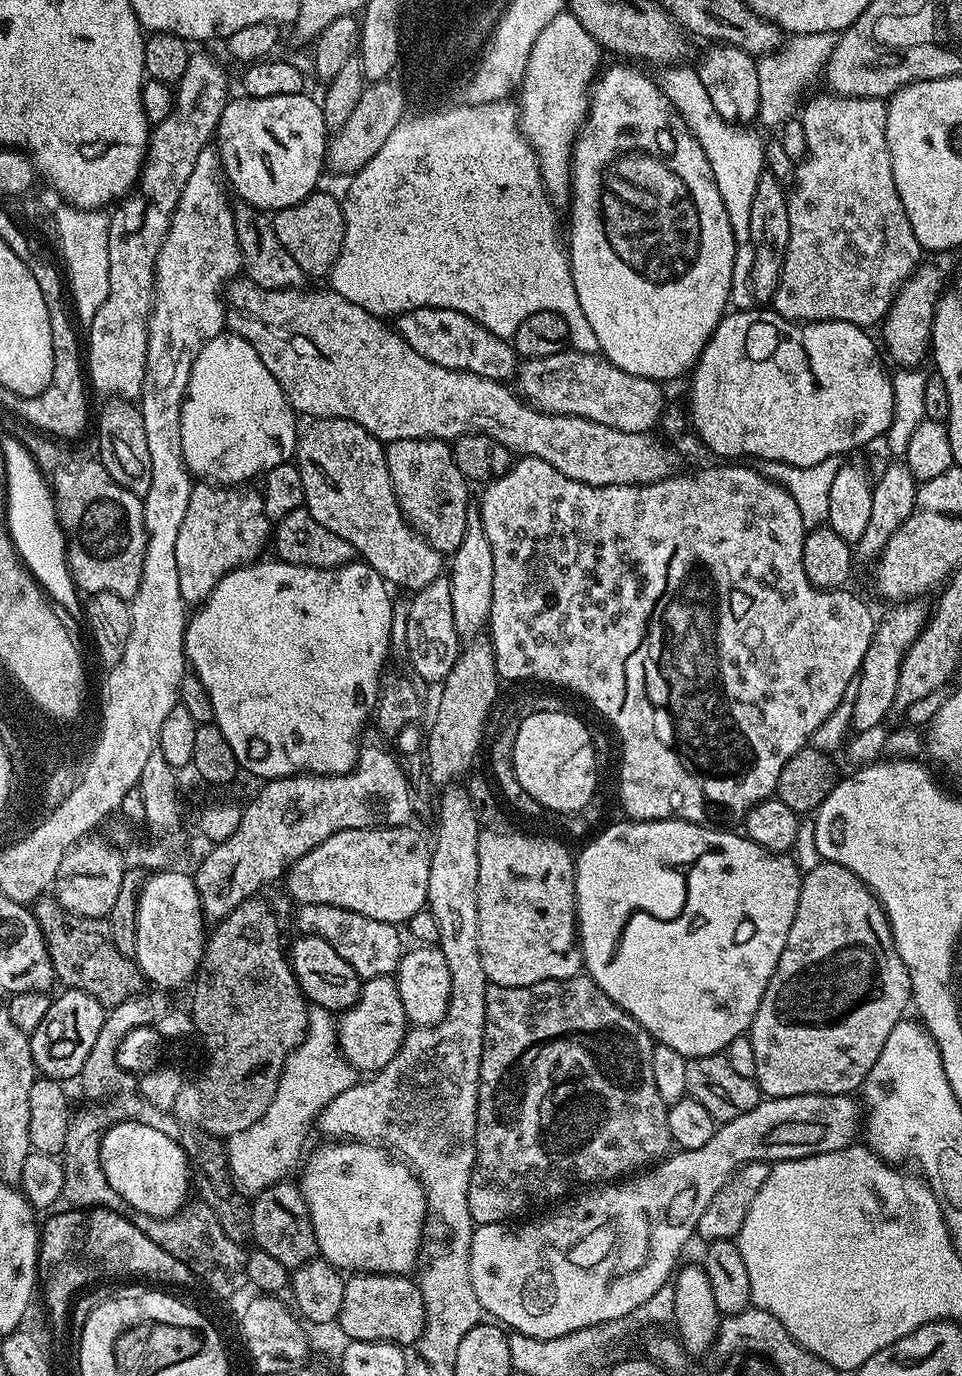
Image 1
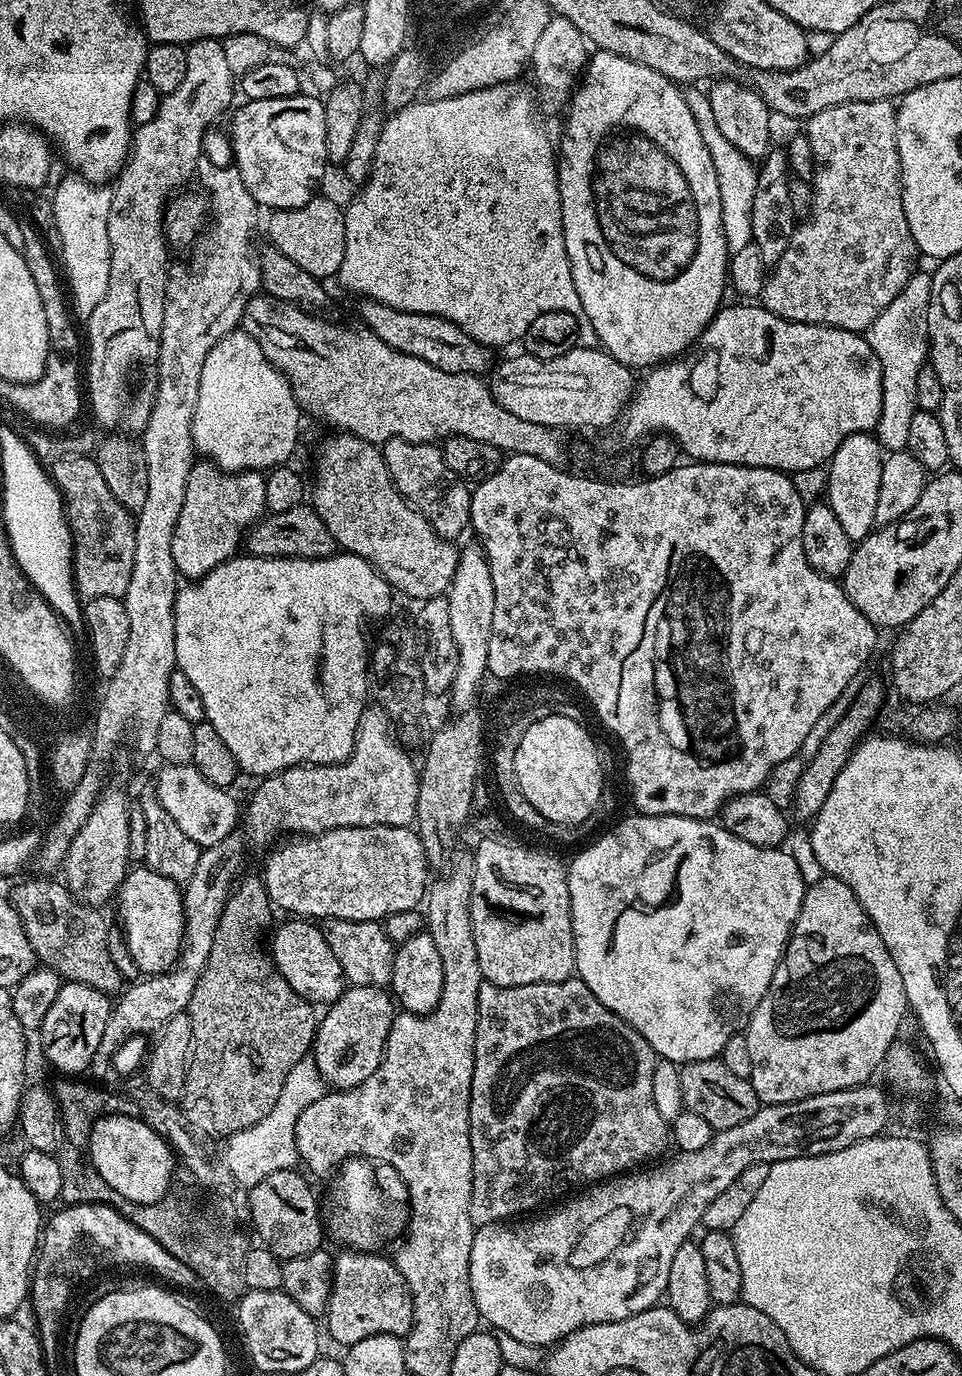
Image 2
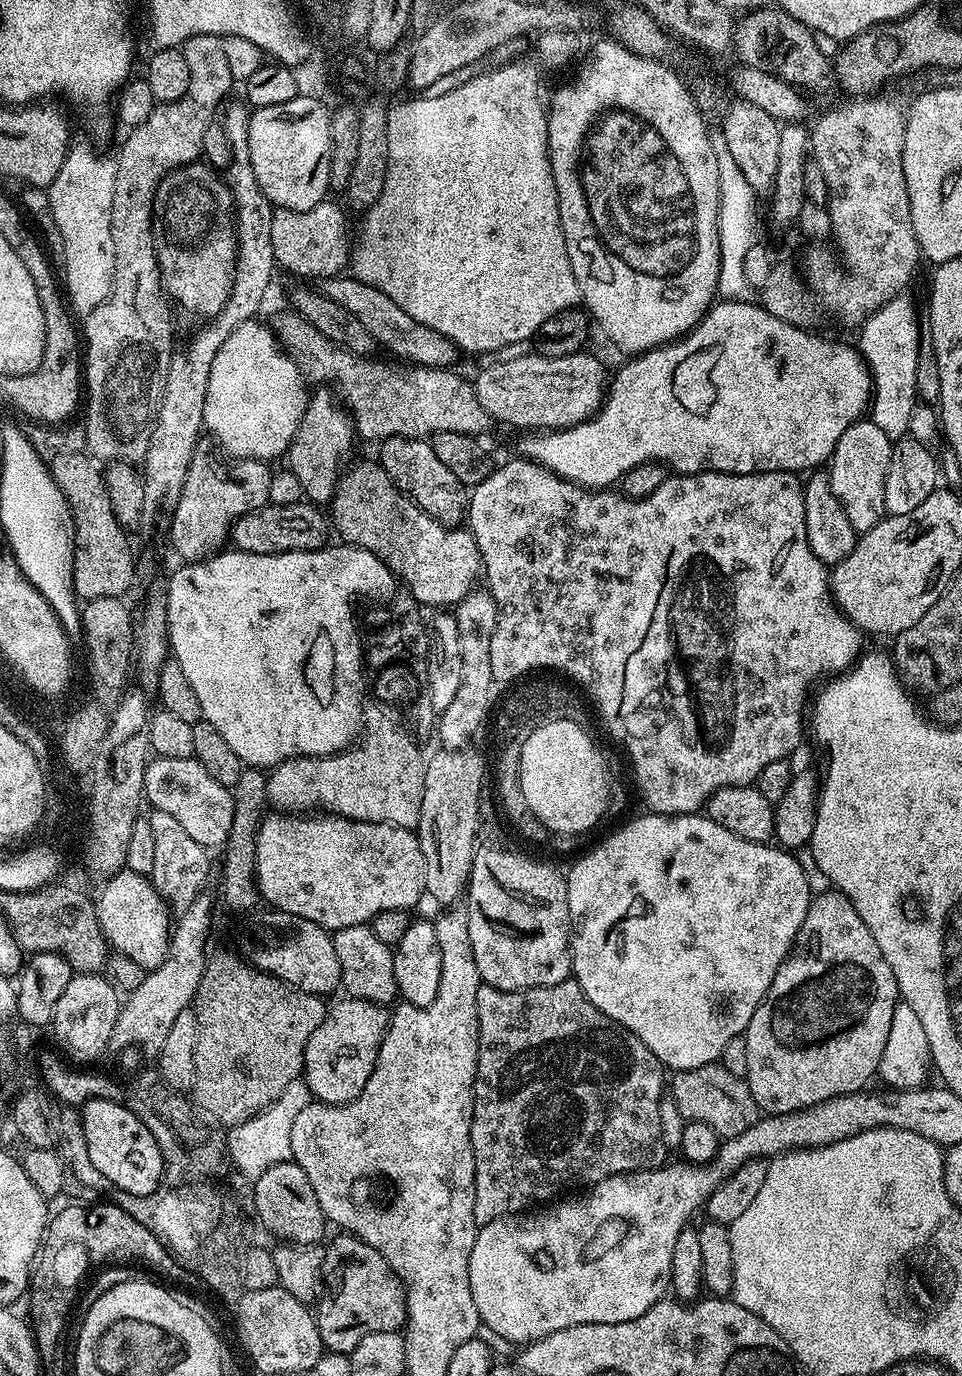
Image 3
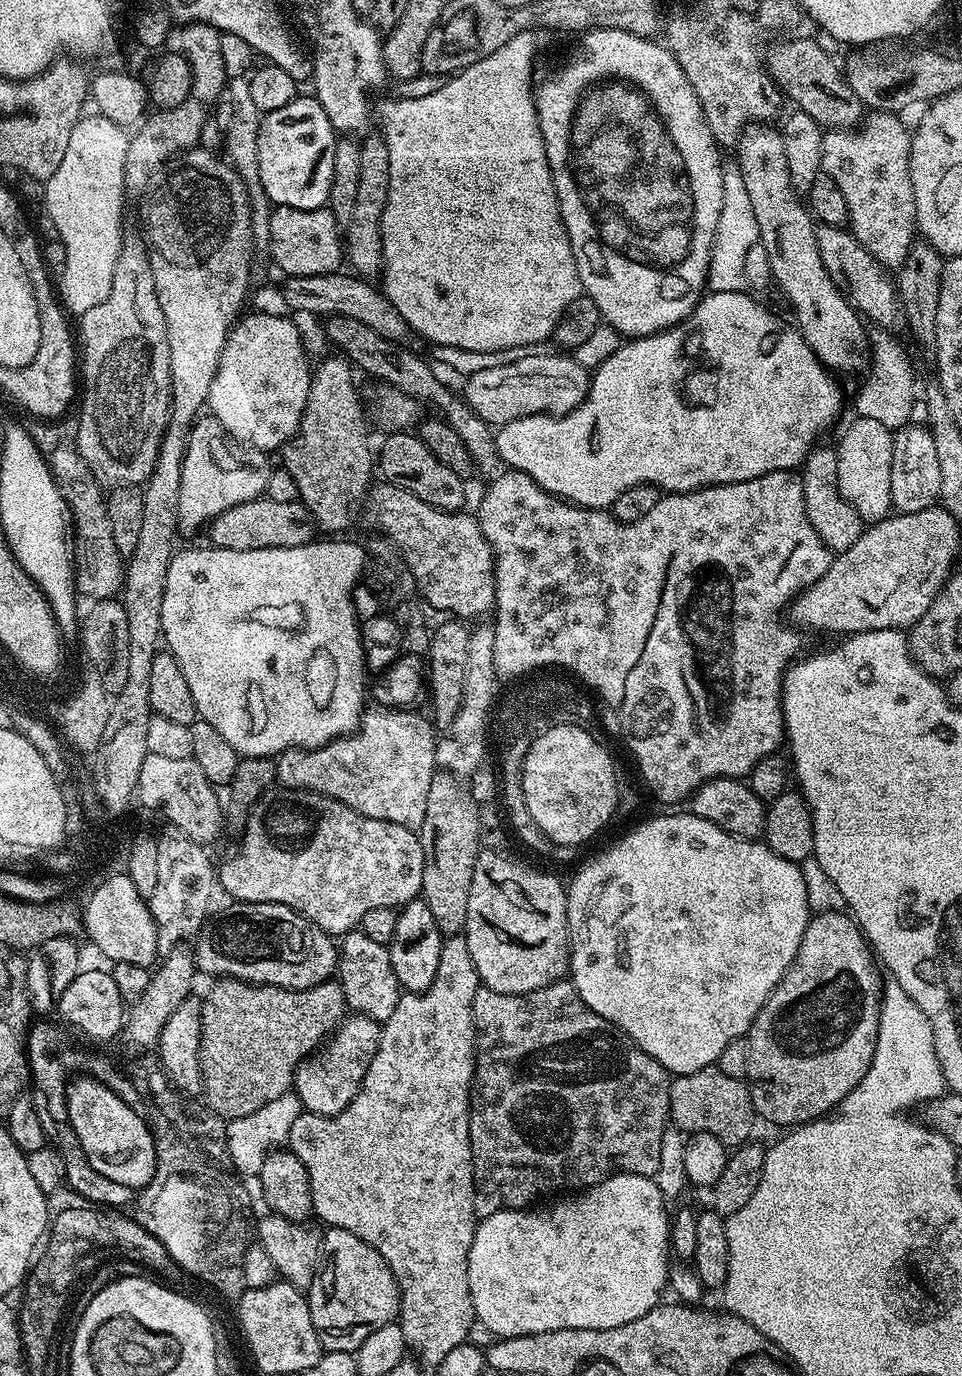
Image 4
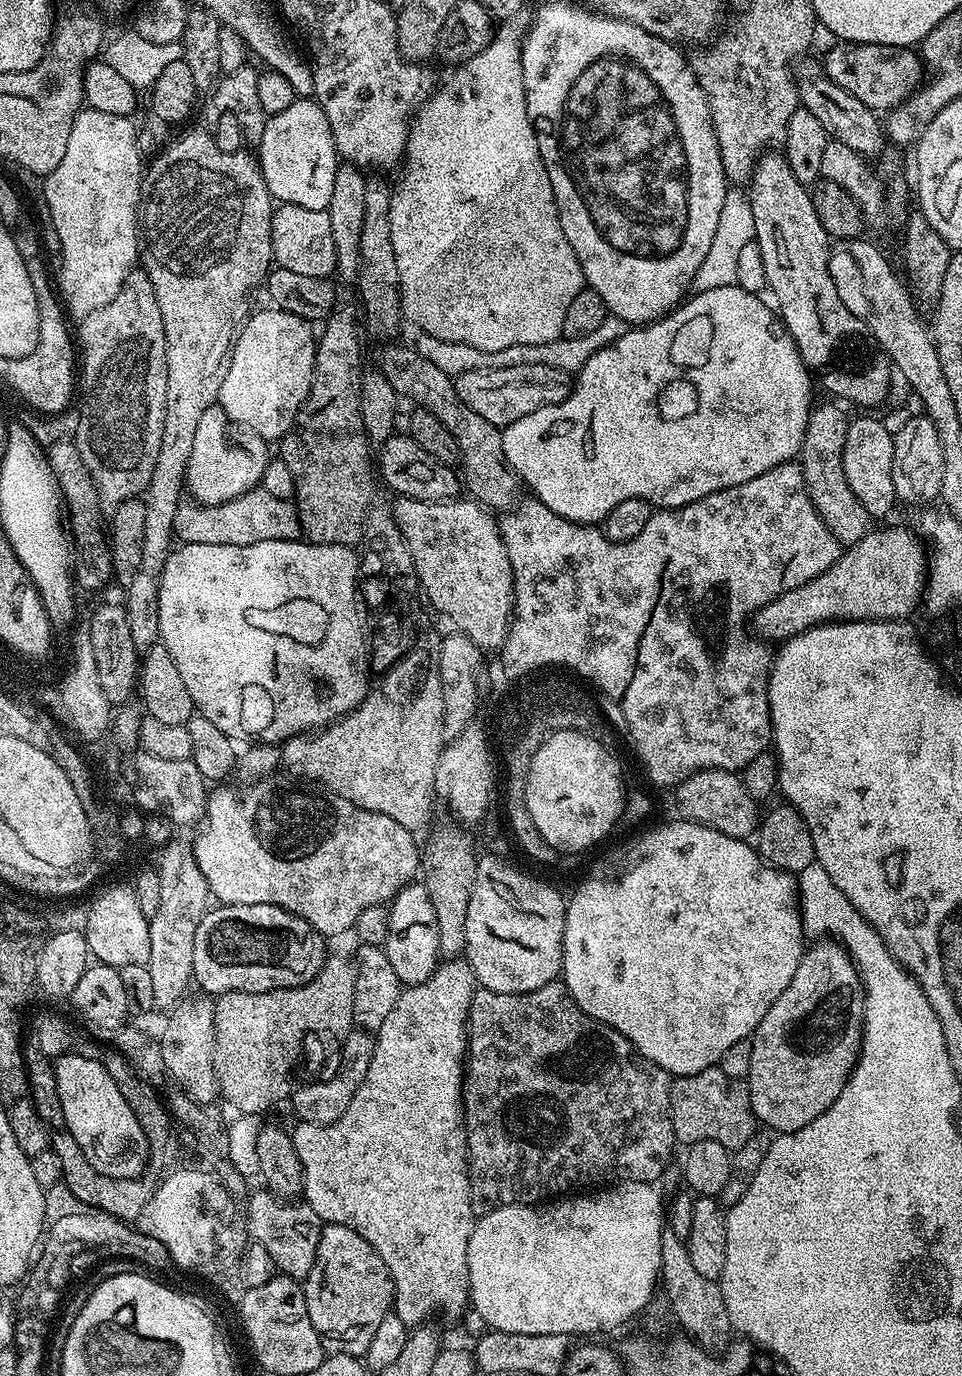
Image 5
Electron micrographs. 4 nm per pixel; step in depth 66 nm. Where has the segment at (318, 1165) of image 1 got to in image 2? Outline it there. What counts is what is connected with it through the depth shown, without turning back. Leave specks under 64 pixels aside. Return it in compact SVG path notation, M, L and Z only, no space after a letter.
M364 1158L345 1160L335 1173L332 1184L332 1217L327 1217L326 1224L330 1236L345 1249L357 1252L379 1253L387 1240L401 1235L406 1228L406 1212L396 1204L384 1204L384 1196L376 1189L376 1176L372 1173L373 1165Z

